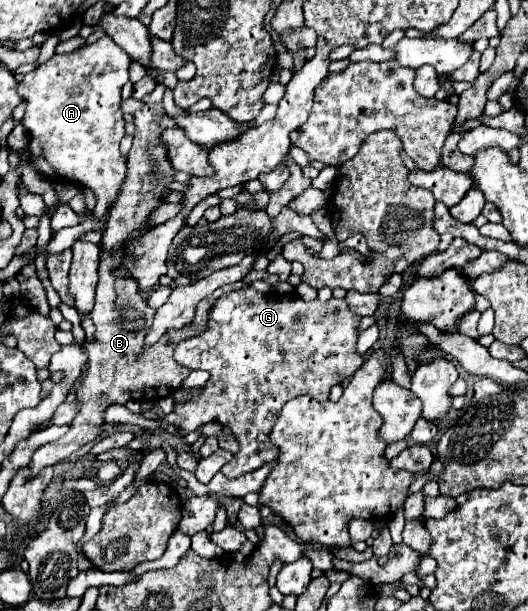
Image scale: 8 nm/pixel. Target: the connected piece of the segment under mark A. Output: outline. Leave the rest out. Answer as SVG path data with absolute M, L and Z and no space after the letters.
M102 36L94 44L88 44L88 46L80 48L80 50L72 52L72 54L54 54L46 64L42 64L40 68L36 68L30 74L26 74L24 80L18 84L18 94L24 100L28 100L26 114L24 114L24 126L30 132L30 154L36 154L32 158L32 164L46 178L58 178L58 176L62 176L62 178L68 178L68 180L74 180L74 182L82 184L84 188L90 188L94 192L94 196L96 196L97 202L93 212L97 216L102 216L107 213L108 208L114 204L116 194L118 194L118 190L120 190L120 186L124 182L124 176L126 176L126 156L120 154L120 148L118 146L120 146L120 140L124 136L124 118L122 118L122 110L120 110L120 90L128 82L128 66L130 66L130 58L110 40L110 36Z

